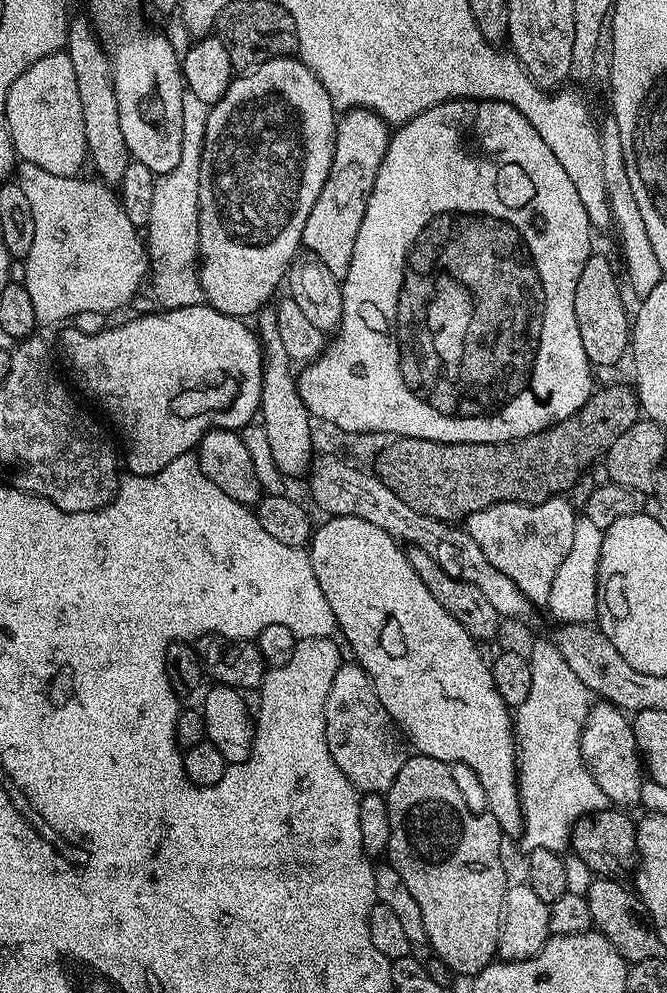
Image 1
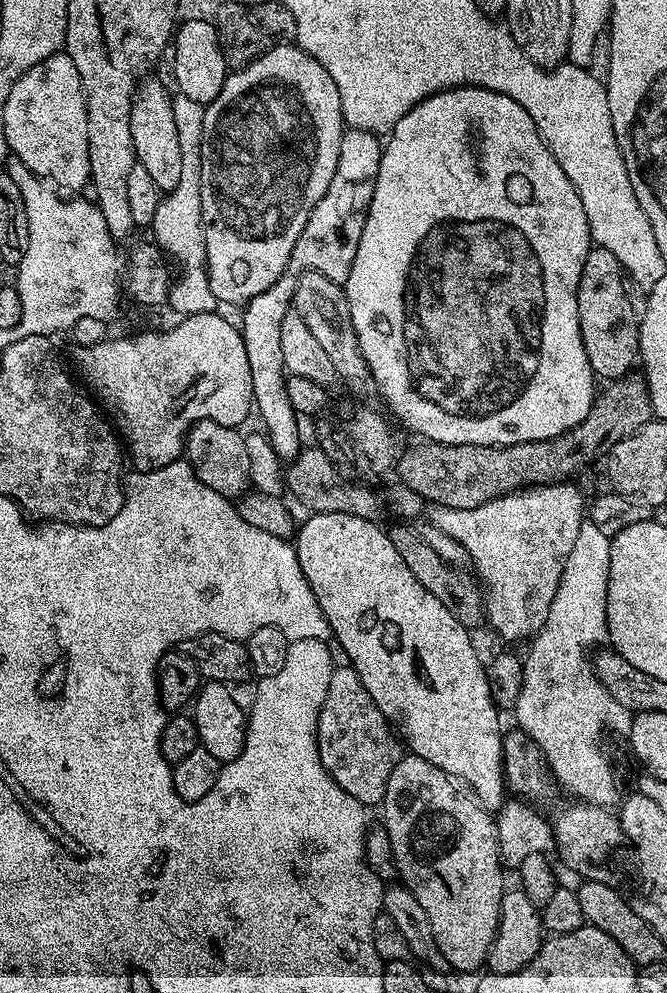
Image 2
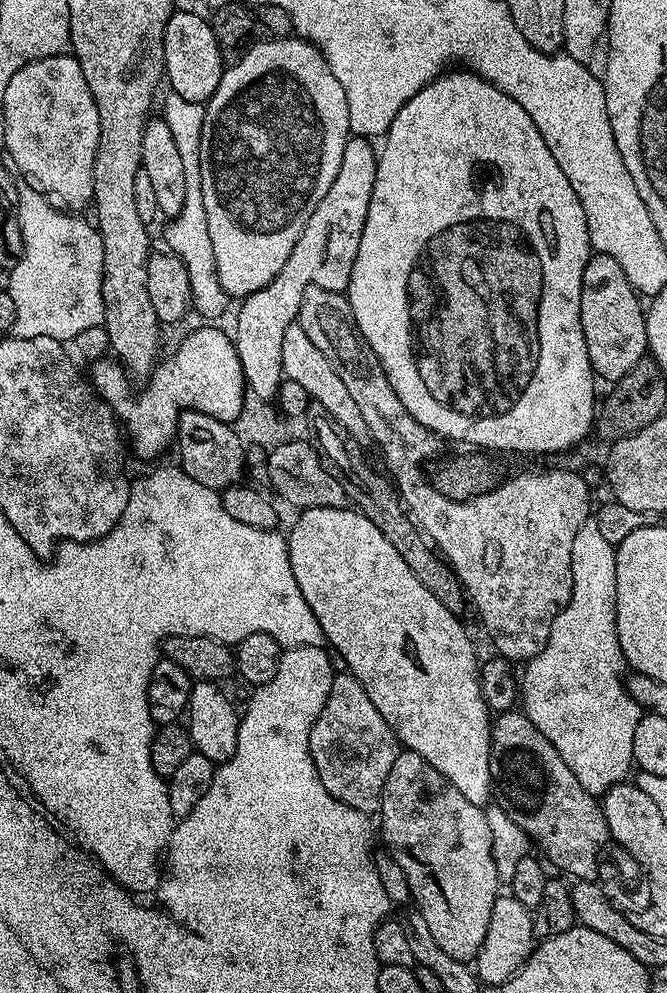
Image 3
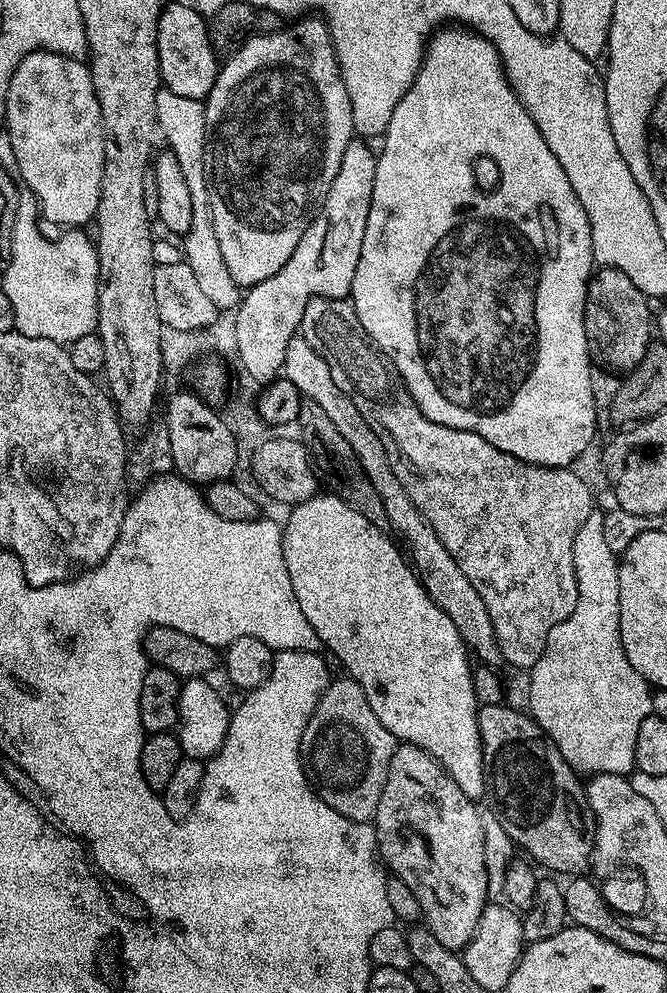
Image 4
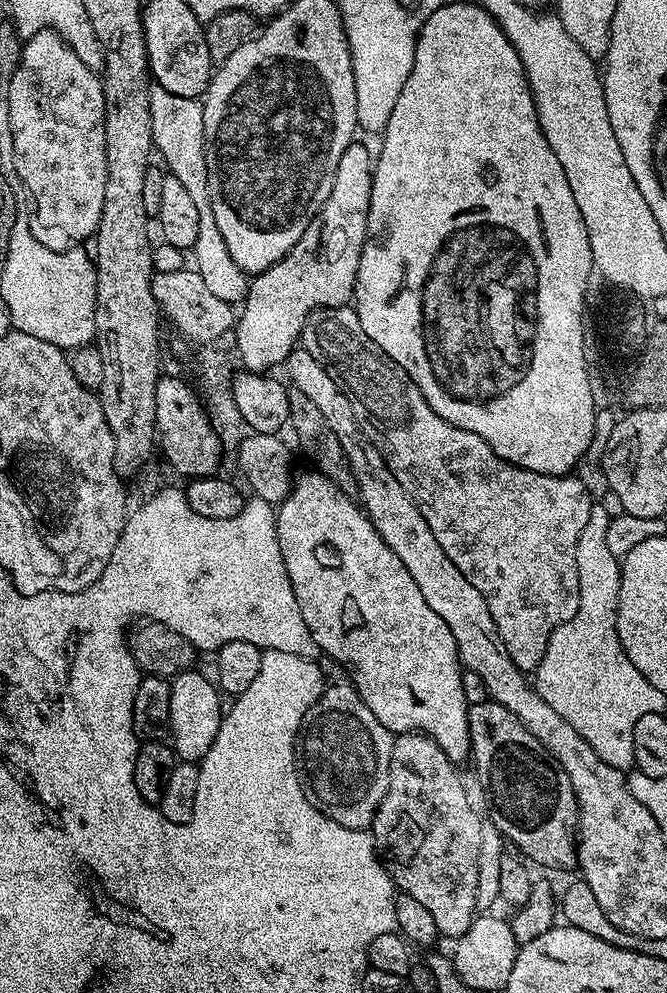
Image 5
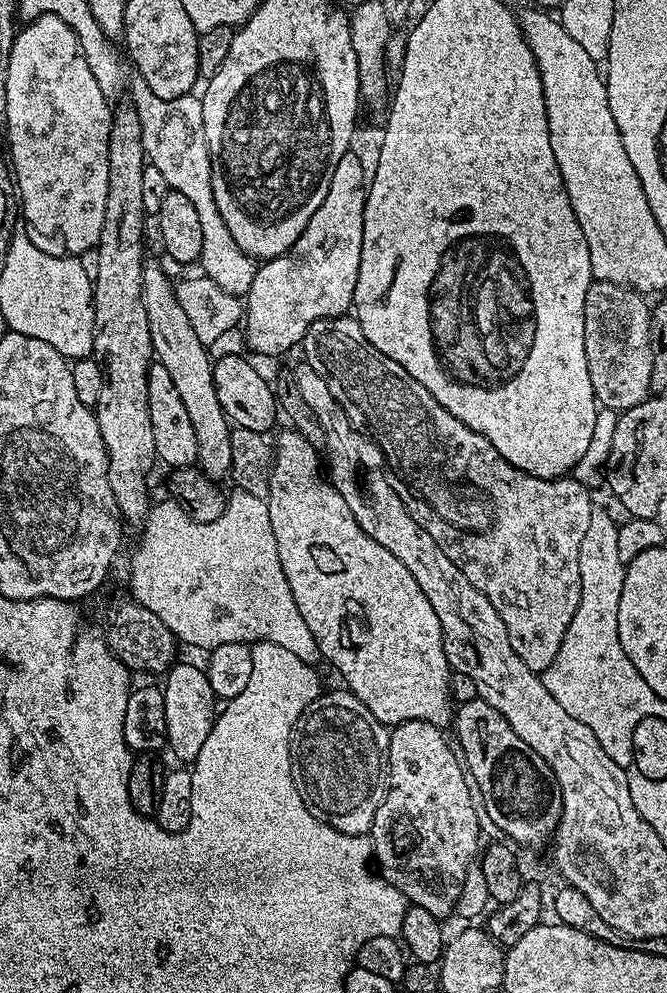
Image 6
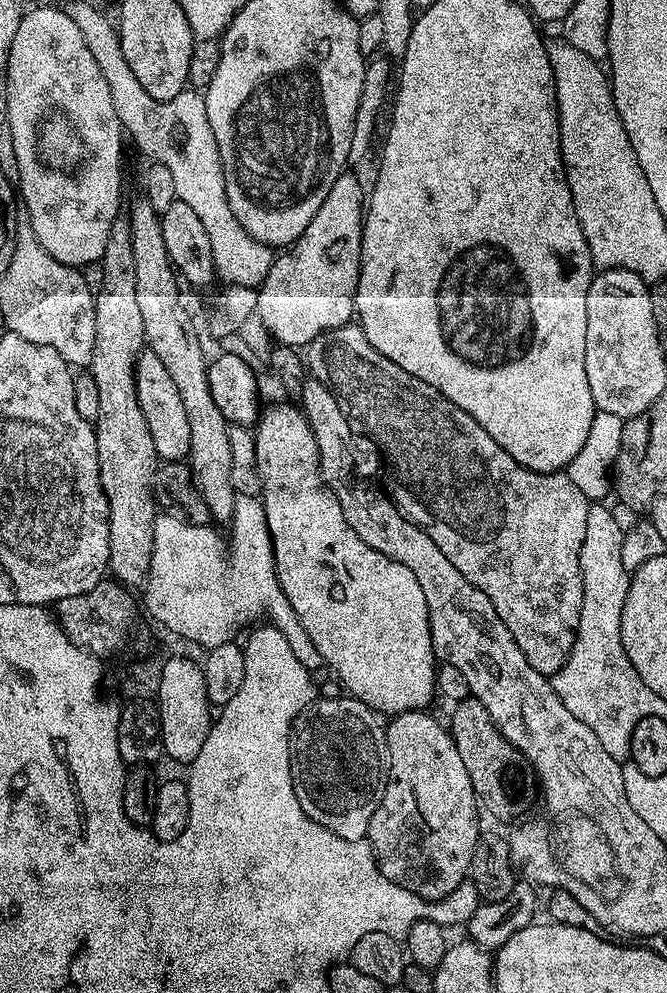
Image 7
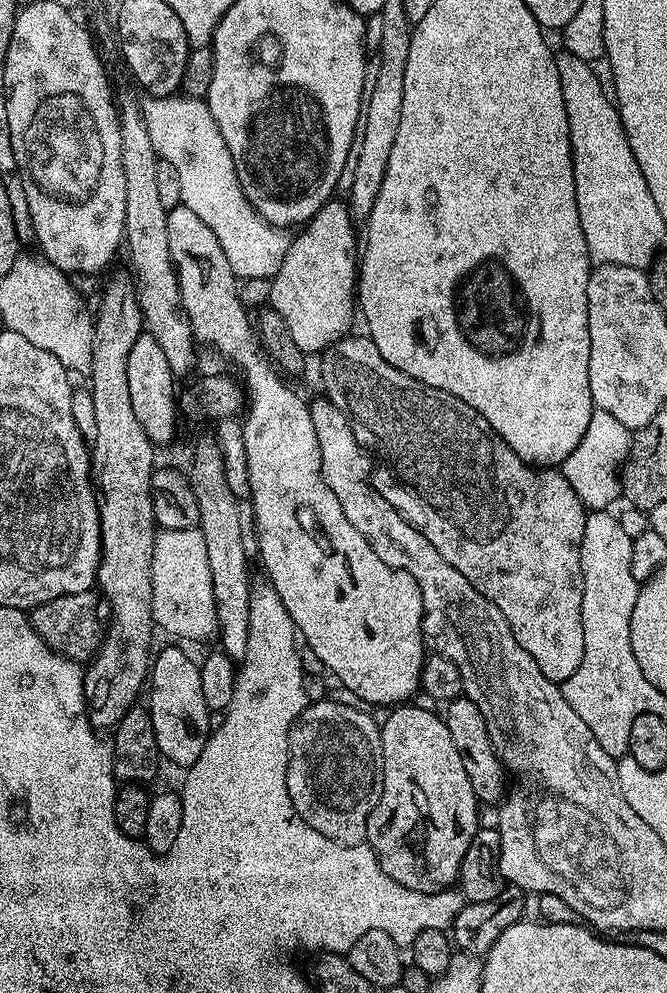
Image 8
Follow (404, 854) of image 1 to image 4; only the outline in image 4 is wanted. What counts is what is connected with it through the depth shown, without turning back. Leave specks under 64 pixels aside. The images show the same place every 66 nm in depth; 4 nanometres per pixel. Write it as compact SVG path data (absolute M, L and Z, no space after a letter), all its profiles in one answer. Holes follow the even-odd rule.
M405 743L397 747L374 817L378 856L389 873L399 876L406 886L410 886L414 898L418 898L420 915L430 934L434 934L442 946L453 950L464 949L470 938L474 938L478 918L482 918L482 910L490 900L481 809L476 807L469 796L458 790L458 782L454 782L448 771L426 754L426 750Z

